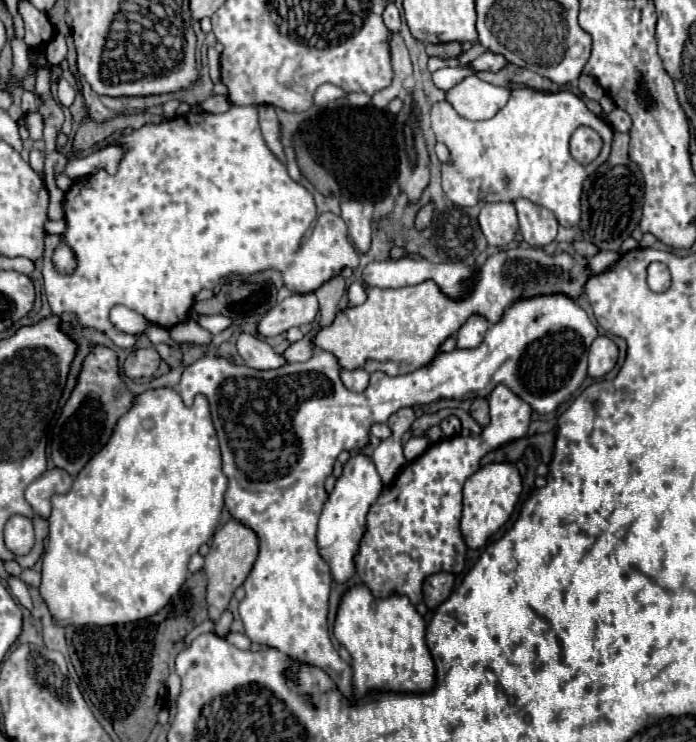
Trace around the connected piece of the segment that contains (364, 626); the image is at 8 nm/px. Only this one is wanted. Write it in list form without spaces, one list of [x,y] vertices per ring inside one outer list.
[[[365,584],[351,586],[341,596],[333,634],[351,654],[357,696],[365,696],[369,690],[427,692],[433,688],[435,664],[425,644],[425,620],[407,596],[387,596],[385,600],[377,600]]]

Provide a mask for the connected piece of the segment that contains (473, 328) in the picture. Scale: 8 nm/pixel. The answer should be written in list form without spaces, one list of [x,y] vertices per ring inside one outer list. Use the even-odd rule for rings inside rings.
[[[473,314],[457,332],[457,348],[477,348],[477,344],[481,344],[481,340],[485,338],[487,330],[489,322],[483,316]]]

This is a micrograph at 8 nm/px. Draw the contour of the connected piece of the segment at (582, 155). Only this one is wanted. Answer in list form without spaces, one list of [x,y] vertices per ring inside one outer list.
[[[579,128],[571,138],[571,156],[579,164],[593,162],[601,152],[601,136],[593,132],[591,128]]]

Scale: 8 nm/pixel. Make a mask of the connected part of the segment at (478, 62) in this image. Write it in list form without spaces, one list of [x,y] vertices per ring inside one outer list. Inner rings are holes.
[[[485,52],[485,54],[481,54],[479,58],[473,60],[471,68],[473,68],[473,72],[497,72],[497,70],[503,68],[503,64],[505,64],[503,56]]]

